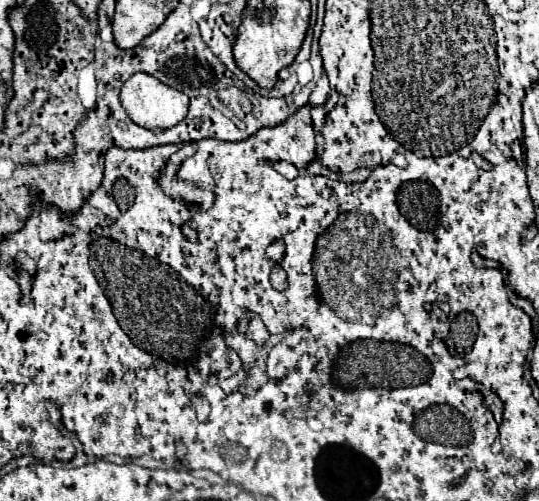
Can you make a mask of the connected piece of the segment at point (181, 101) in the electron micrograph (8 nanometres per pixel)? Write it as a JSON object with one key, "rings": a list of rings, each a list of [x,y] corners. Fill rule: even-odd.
{"rings":[[[142,72],[135,73],[123,83],[119,97],[123,108],[131,116],[131,120],[149,130],[175,126],[177,122],[181,122],[181,118],[185,118],[187,108],[189,108],[189,98],[183,92],[179,92],[179,90],[163,84],[161,80]]]}

